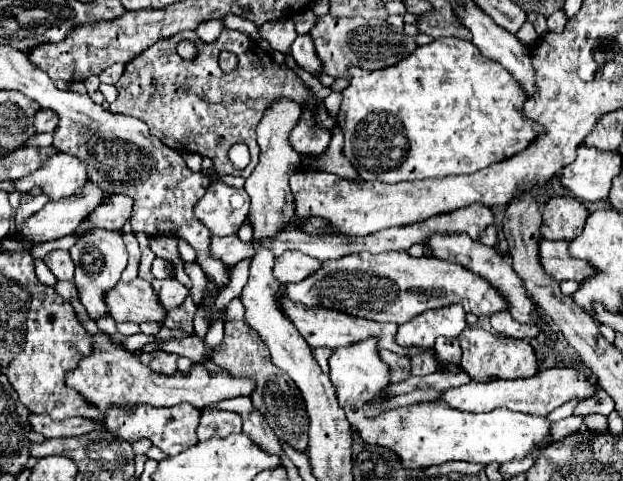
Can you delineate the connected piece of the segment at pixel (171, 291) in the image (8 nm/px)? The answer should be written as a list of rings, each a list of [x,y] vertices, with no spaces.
[[[155,279],[155,291],[159,293],[159,299],[163,307],[167,307],[167,311],[179,307],[189,295],[189,289],[181,285],[177,279],[165,279],[165,281]]]

